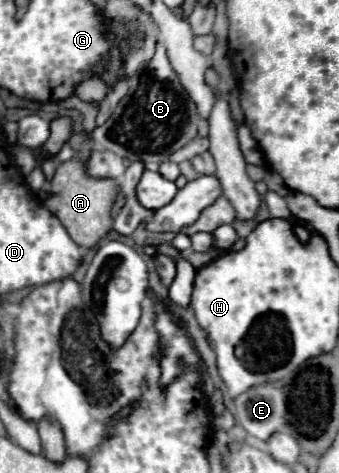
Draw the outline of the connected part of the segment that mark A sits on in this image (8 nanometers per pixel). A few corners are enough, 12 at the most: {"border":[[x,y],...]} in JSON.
{"border":[[60,163],[42,205],[72,241],[94,247],[112,227],[114,179]]}

